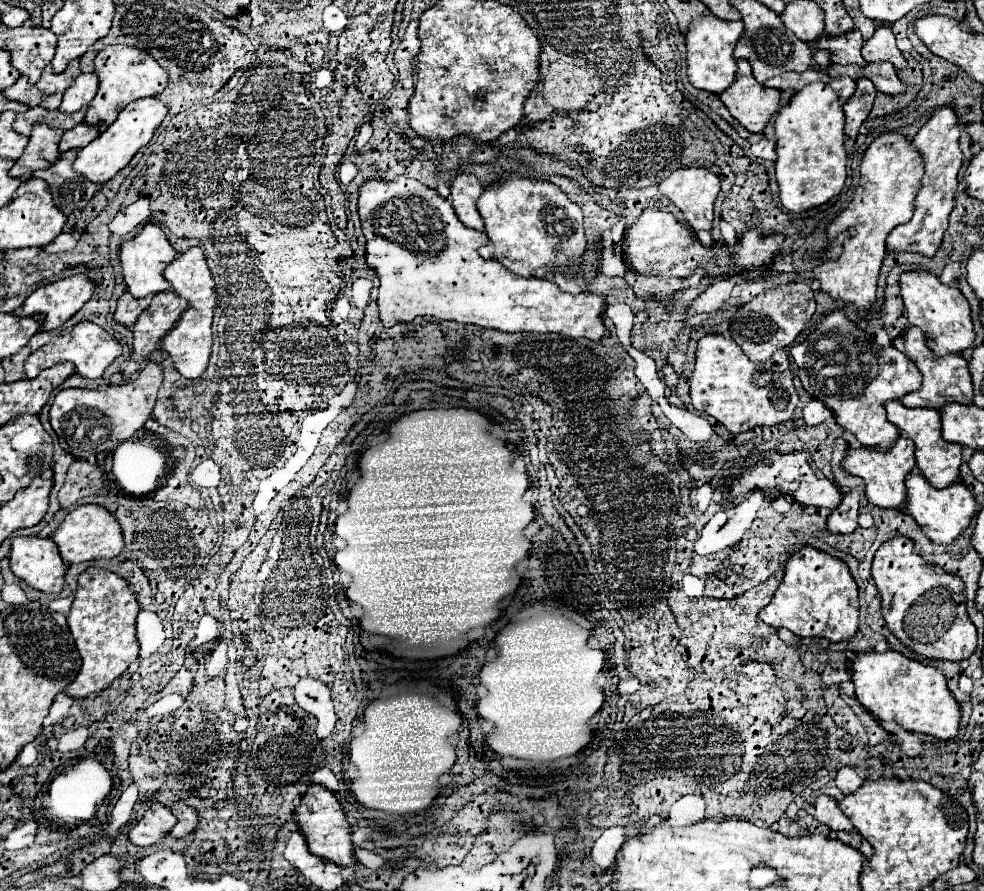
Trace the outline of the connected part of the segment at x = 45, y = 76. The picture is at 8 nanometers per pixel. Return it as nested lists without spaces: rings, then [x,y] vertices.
[[[77,60],[71,62],[71,64],[65,68],[65,72],[61,72],[61,74],[53,74],[53,72],[51,72],[51,66],[47,66],[35,86],[39,88],[41,94],[65,92],[65,88],[71,86],[79,74],[81,74],[81,70],[79,70],[79,62],[77,62]]]

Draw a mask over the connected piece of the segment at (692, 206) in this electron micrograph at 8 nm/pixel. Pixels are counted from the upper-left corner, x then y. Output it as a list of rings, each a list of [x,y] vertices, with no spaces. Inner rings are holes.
[[[705,168],[675,170],[659,184],[659,190],[685,214],[695,232],[713,230],[713,206],[719,188],[719,178]]]

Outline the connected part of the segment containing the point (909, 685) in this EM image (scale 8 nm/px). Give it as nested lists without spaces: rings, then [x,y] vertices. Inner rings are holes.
[[[871,650],[857,654],[851,680],[855,684],[855,698],[877,720],[897,722],[909,732],[927,734],[939,740],[951,740],[957,736],[961,718],[959,704],[947,688],[945,676],[937,668],[905,658],[895,650],[887,650],[883,654]]]

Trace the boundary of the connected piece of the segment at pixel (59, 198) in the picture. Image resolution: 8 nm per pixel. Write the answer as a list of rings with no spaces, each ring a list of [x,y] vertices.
[[[67,150],[67,152],[63,152],[63,156],[59,156],[59,160],[53,166],[49,166],[45,170],[37,170],[29,176],[29,178],[41,178],[47,182],[47,186],[53,194],[55,206],[67,216],[75,210],[83,210],[85,204],[99,190],[97,184],[91,184],[87,178],[81,178],[71,168],[75,154],[77,154],[77,150]]]

